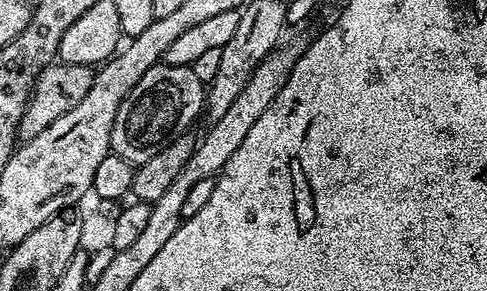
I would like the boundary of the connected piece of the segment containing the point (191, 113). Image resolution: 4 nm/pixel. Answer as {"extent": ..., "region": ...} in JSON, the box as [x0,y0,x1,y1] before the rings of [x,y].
{"extent":[110,63,205,167],"region":[[[160,63],[145,75],[125,95],[117,115],[113,119],[110,152],[125,160],[132,167],[145,163],[145,159],[153,159],[157,151],[169,147],[178,137],[184,136],[205,109],[204,82],[193,75],[186,65],[169,65]]]}

